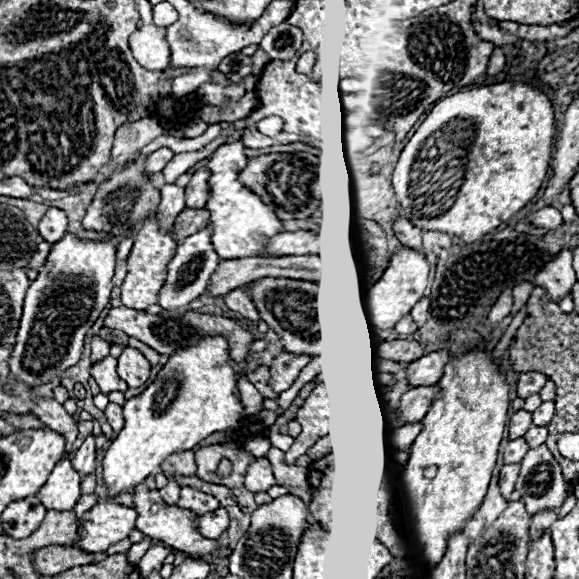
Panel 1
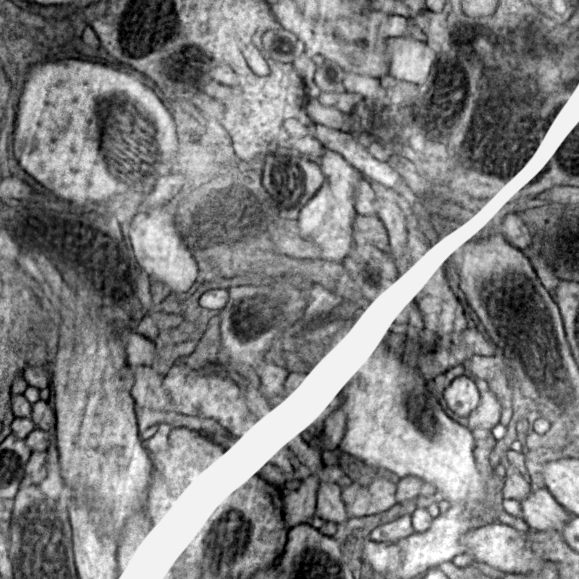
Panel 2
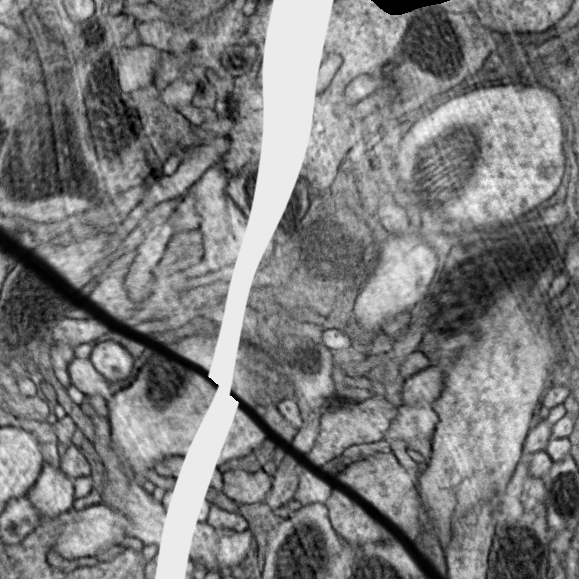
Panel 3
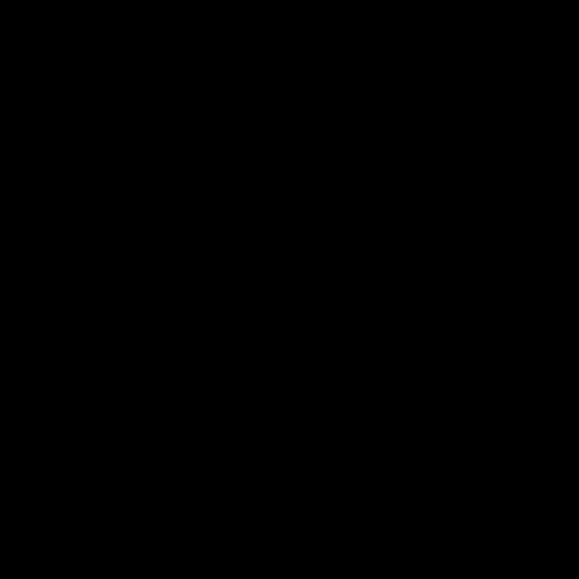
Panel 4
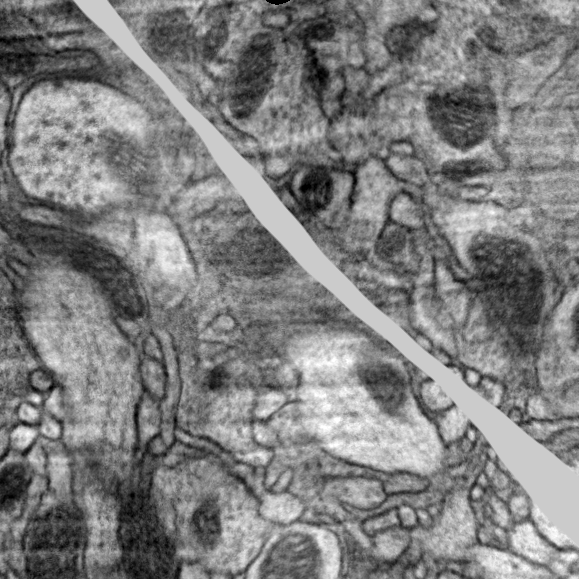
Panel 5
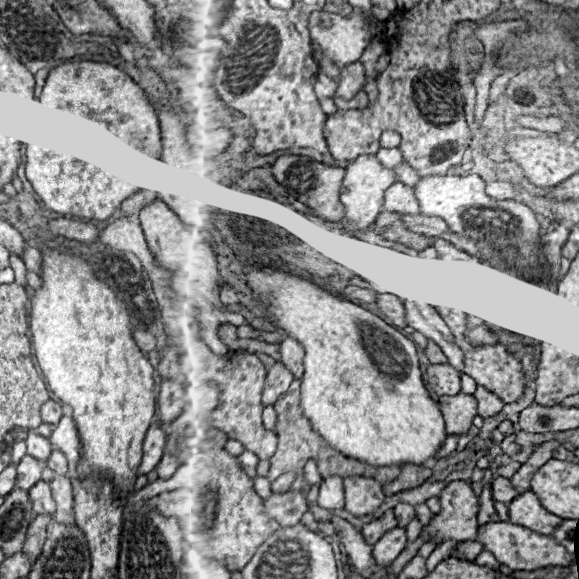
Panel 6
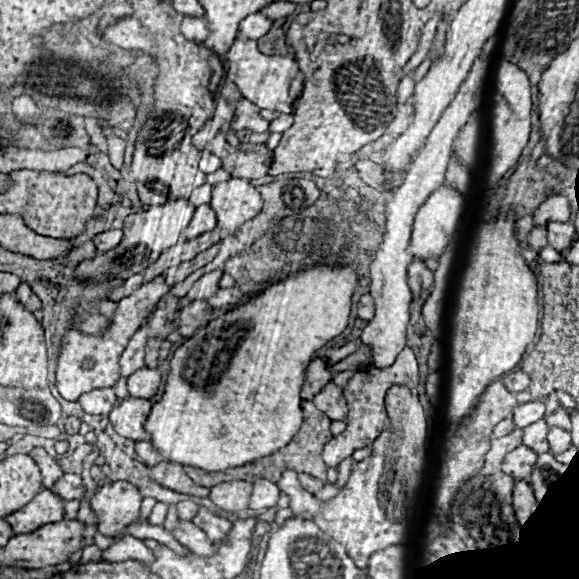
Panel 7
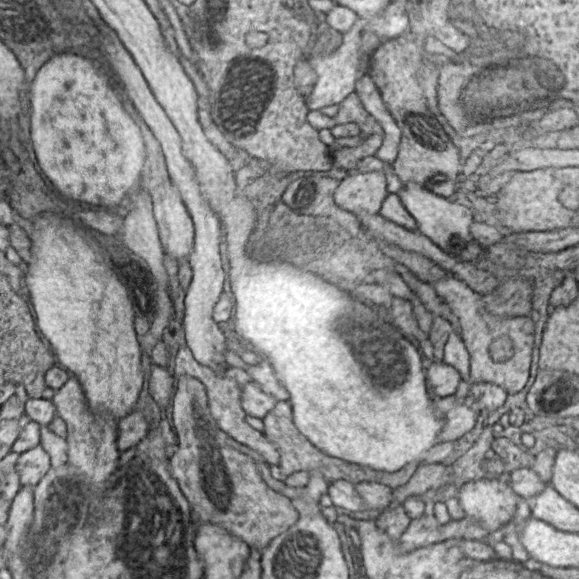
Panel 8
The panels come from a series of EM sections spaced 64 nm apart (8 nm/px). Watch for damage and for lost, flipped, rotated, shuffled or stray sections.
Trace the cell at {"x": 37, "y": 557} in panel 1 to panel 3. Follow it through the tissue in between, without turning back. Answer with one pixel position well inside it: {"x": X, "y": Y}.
{"x": 59, "y": 564}

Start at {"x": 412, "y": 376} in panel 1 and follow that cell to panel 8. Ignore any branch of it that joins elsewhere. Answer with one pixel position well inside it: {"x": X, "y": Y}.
{"x": 161, "y": 383}

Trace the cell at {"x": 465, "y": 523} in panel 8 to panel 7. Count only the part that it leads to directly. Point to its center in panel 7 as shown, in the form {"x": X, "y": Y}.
{"x": 146, "y": 532}

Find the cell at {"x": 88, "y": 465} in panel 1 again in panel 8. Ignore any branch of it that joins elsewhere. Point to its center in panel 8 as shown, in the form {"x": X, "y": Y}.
{"x": 527, "y": 483}

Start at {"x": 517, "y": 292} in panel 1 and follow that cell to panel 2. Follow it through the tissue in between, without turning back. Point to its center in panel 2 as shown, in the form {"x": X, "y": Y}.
{"x": 29, "y": 264}

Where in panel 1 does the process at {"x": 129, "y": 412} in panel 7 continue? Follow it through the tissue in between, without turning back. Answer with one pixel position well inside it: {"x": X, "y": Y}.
{"x": 104, "y": 373}

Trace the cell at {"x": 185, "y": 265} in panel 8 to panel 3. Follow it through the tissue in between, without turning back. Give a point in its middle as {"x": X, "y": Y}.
{"x": 394, "y": 327}

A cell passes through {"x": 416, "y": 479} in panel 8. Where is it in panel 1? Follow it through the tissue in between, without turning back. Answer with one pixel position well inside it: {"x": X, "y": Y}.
{"x": 180, "y": 463}

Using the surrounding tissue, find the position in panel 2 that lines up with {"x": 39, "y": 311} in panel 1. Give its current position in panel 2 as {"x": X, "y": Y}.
{"x": 551, "y": 335}

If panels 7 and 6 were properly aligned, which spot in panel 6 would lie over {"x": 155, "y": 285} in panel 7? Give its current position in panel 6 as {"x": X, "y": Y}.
{"x": 448, "y": 250}

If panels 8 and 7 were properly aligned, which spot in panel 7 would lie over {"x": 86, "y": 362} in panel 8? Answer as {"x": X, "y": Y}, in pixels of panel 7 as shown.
{"x": 478, "y": 364}

